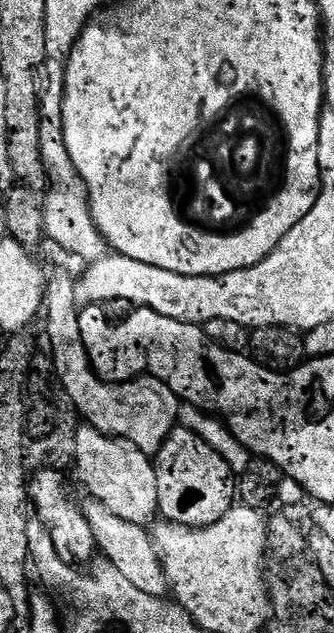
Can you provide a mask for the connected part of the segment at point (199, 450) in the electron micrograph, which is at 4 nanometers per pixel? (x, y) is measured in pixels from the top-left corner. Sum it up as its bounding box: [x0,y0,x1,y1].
[154,426,237,528]

